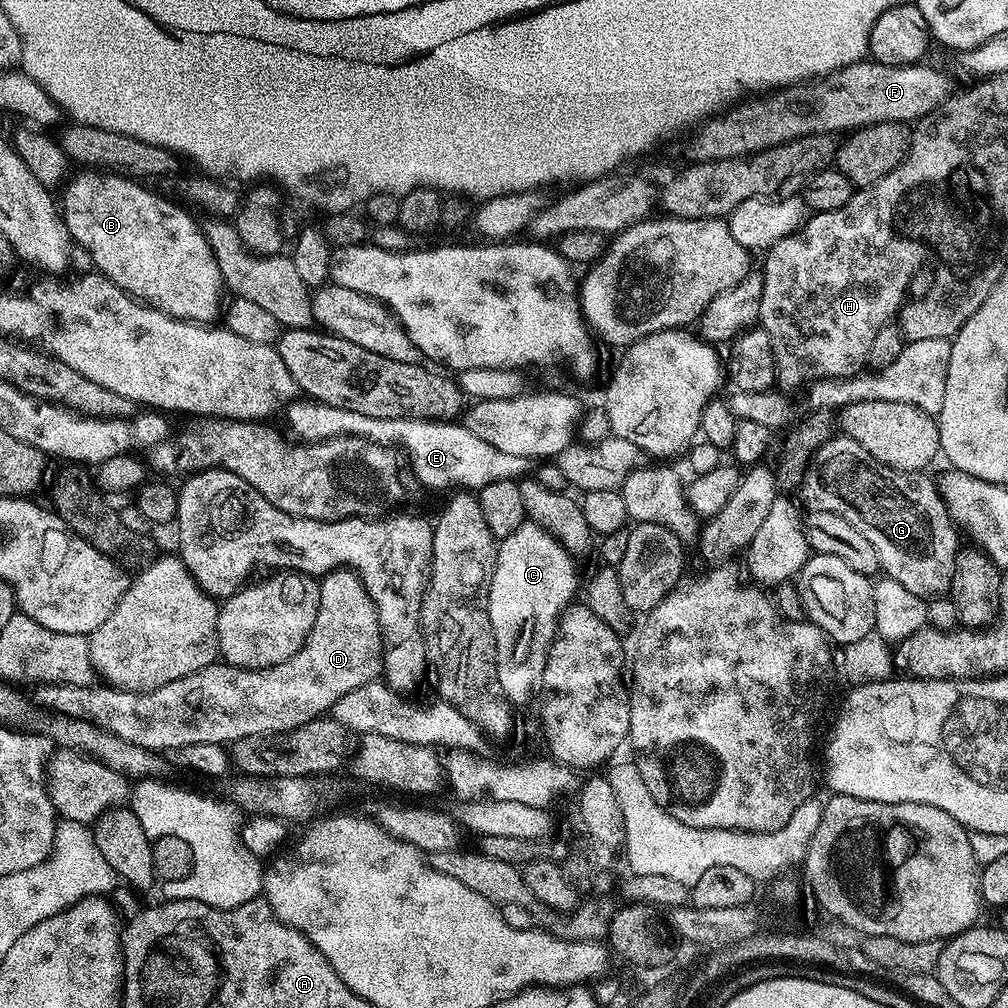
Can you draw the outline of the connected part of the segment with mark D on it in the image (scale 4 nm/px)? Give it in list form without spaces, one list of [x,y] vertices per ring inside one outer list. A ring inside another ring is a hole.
[[[335,568],[333,572],[329,572],[327,576],[320,580],[320,618],[318,627],[314,629],[311,636],[308,637],[308,643],[300,647],[298,654],[294,654],[294,658],[290,658],[284,664],[270,666],[269,668],[249,668],[247,670],[241,670],[232,667],[231,664],[213,662],[207,664],[206,667],[202,670],[198,670],[194,674],[186,674],[186,678],[178,678],[174,682],[166,682],[166,686],[158,686],[152,692],[125,692],[123,688],[117,688],[115,686],[96,688],[97,686],[89,686],[86,684],[42,684],[35,689],[36,696],[34,695],[34,700],[41,709],[47,710],[49,713],[57,716],[69,716],[70,718],[76,718],[82,722],[88,722],[94,726],[98,726],[102,730],[106,730],[110,734],[114,734],[118,738],[122,738],[126,742],[134,742],[134,746],[142,746],[151,752],[165,754],[164,752],[170,751],[171,748],[186,750],[190,746],[198,746],[199,744],[222,744],[231,746],[246,735],[260,735],[263,732],[292,732],[296,728],[306,726],[307,723],[315,720],[315,718],[321,714],[327,713],[338,702],[338,698],[342,698],[342,694],[350,694],[350,690],[358,690],[358,686],[366,686],[366,682],[377,679],[377,677],[381,675],[381,672],[382,628],[378,623],[376,603],[372,600],[363,581],[360,580],[359,574],[350,568]]]

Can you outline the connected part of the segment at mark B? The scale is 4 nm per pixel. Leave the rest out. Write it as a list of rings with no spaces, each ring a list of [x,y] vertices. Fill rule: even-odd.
[[[80,170],[63,185],[62,211],[73,241],[88,251],[95,271],[110,278],[124,292],[152,308],[173,316],[175,320],[191,320],[193,324],[211,325],[222,316],[220,299],[226,296],[224,279],[210,250],[201,225],[172,200],[151,192],[143,183],[115,176],[107,170]]]

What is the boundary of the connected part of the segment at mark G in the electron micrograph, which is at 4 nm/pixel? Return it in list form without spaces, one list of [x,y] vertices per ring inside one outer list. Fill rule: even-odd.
[[[836,434],[813,454],[798,485],[798,493],[800,492],[799,499],[808,512],[831,512],[850,522],[850,526],[854,526],[858,534],[863,534],[866,542],[874,546],[880,572],[887,579],[906,586],[910,594],[931,598],[939,592],[947,593],[951,589],[952,579],[956,574],[956,558],[962,551],[962,543],[956,537],[957,525],[943,497],[936,494],[933,500],[928,500],[931,488],[933,490],[934,480],[928,474],[894,470],[878,462],[878,458],[858,446],[858,442],[843,434]]]

